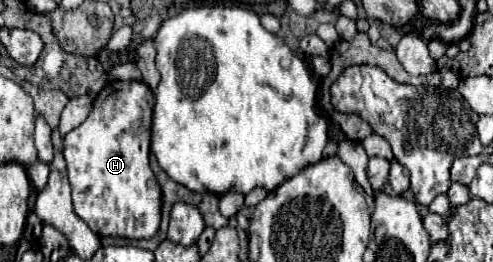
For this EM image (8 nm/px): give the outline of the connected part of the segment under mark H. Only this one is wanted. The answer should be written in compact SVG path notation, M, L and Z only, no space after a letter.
M109 82L87 120L63 138L77 216L97 236L149 240L159 230L161 188L149 168L153 92L143 82Z

